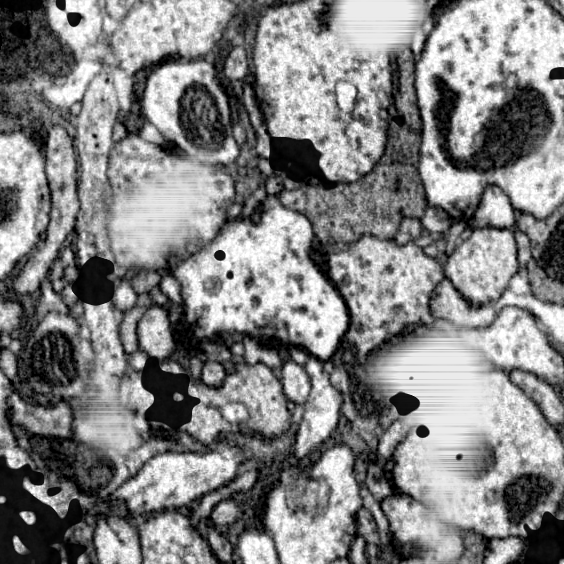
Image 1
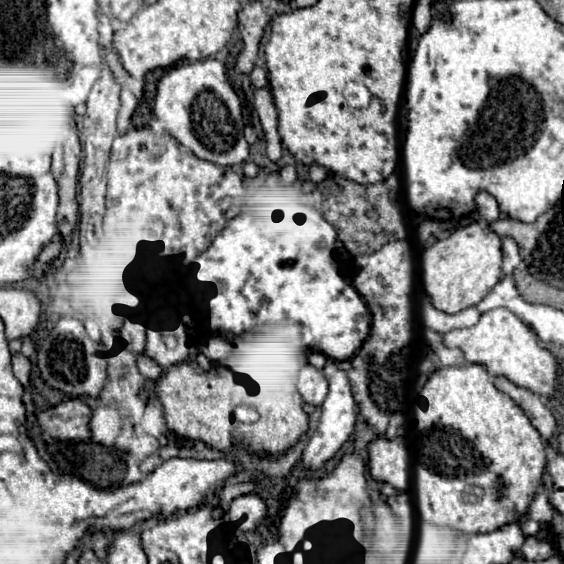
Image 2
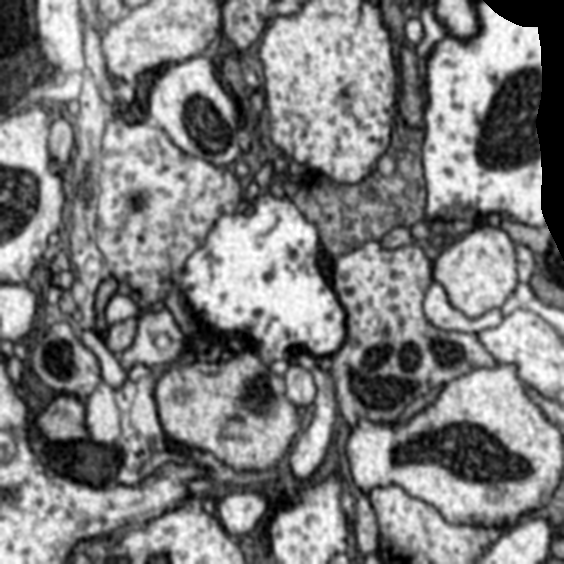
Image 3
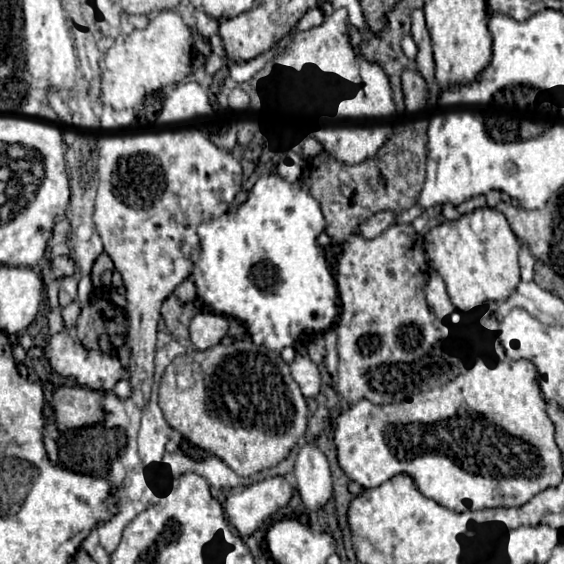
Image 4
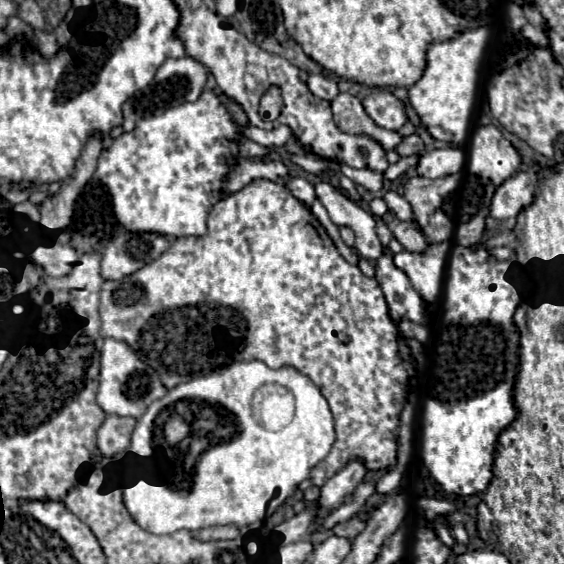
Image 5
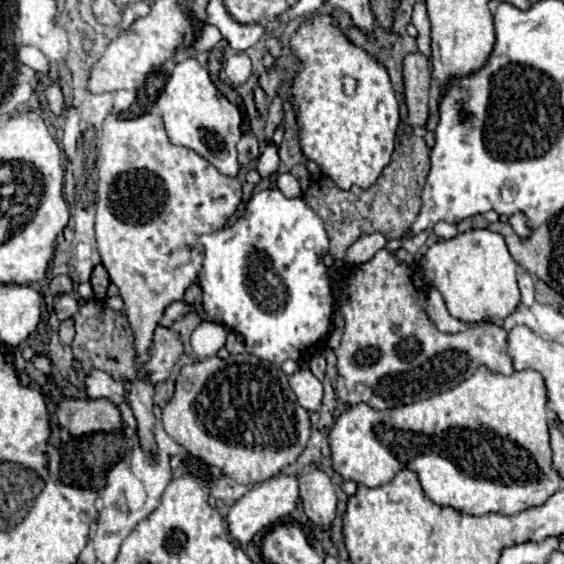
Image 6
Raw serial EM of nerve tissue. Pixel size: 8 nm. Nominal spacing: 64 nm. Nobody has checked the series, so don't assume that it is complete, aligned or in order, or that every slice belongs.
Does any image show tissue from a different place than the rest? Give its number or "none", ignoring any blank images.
5

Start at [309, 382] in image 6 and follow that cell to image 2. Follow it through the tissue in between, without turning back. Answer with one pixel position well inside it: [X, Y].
[312, 385]

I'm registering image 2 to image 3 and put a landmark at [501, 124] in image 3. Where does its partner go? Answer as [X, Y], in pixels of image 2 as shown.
[487, 123]

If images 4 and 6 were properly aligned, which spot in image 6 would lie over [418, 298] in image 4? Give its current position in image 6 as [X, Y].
[417, 313]

